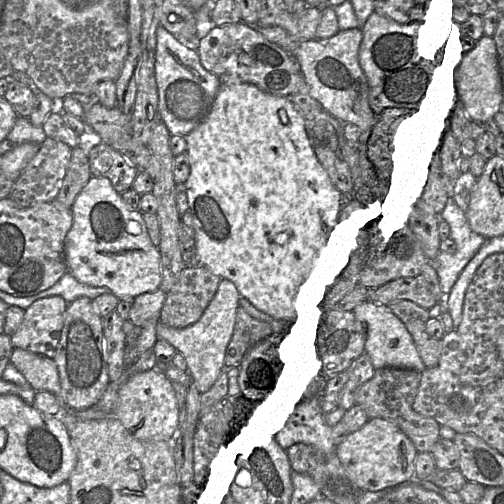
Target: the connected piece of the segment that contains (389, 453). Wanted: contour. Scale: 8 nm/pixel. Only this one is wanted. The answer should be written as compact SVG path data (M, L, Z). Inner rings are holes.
M369 419L358 430L351 432L335 448L348 477L360 491L380 491L394 488L415 475L418 454L412 441L391 421Z

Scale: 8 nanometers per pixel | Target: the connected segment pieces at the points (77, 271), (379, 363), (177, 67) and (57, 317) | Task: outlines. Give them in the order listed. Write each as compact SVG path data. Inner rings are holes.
M92 176L71 211L73 223L65 238L64 258L77 281L107 287L119 300L133 300L160 288L161 254L150 239L143 213L130 209L107 177Z
M360 301L350 305L350 311L362 326L361 333L365 339L364 354L367 355L375 370L407 369L422 372L426 369L411 335L404 324L388 310L387 306Z
M161 25L157 28L156 38L155 78L159 117L171 136L186 137L207 118L221 80L202 66L195 50L182 45Z
M60 296L32 303L17 331L10 336L14 348L52 358L59 343L68 303Z

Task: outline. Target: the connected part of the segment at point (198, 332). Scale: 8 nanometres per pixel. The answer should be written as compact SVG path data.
M222 279L199 321L182 329L167 326L161 321L157 325L157 338L168 341L184 355L188 372L201 393L212 388L225 367L226 351L234 333L241 298L236 285L228 279Z

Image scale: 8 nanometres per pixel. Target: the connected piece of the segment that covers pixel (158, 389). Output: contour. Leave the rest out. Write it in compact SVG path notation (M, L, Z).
M154 367L136 373L120 388L114 416L139 440L171 440L179 427L179 413L173 382Z

